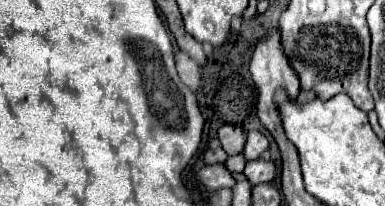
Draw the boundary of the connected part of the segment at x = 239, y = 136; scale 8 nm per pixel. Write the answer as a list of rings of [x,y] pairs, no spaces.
[[[234,125],[220,127],[218,129],[218,139],[220,139],[222,149],[228,155],[238,155],[244,149],[244,133],[242,133],[240,127],[234,127]]]

